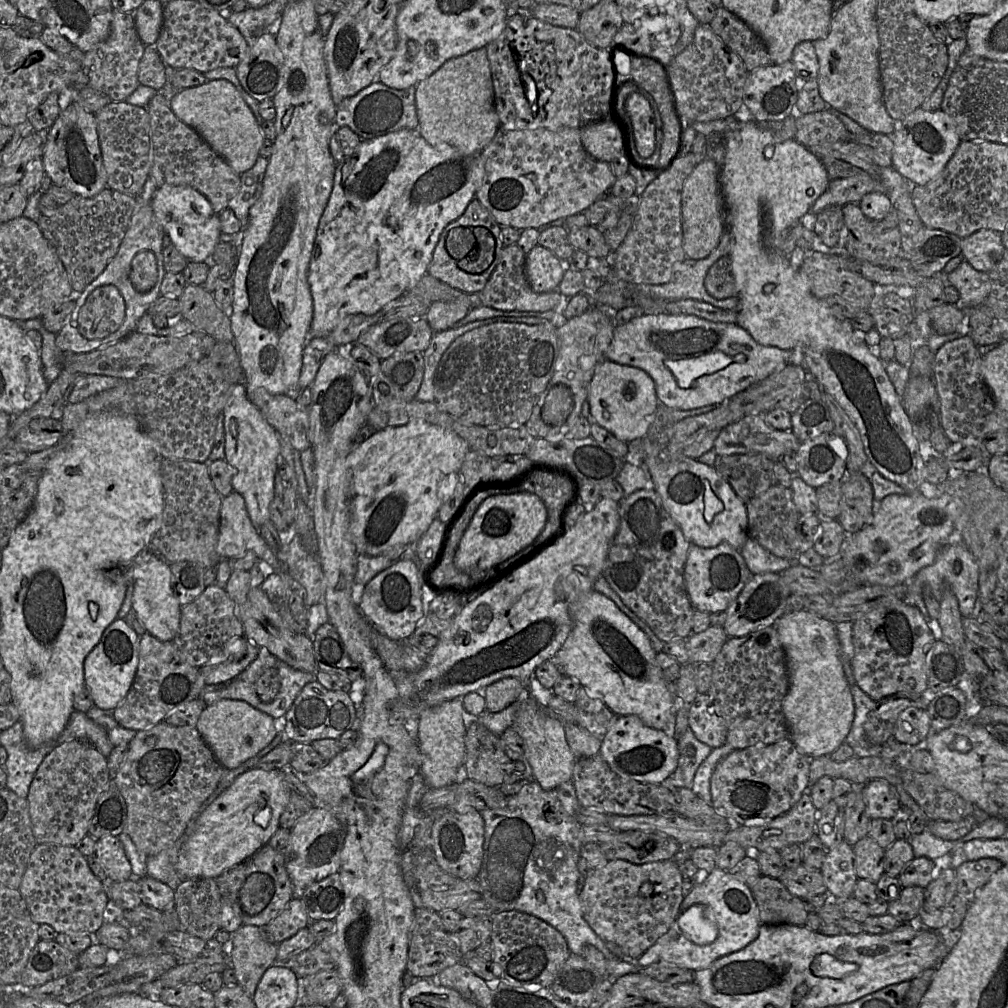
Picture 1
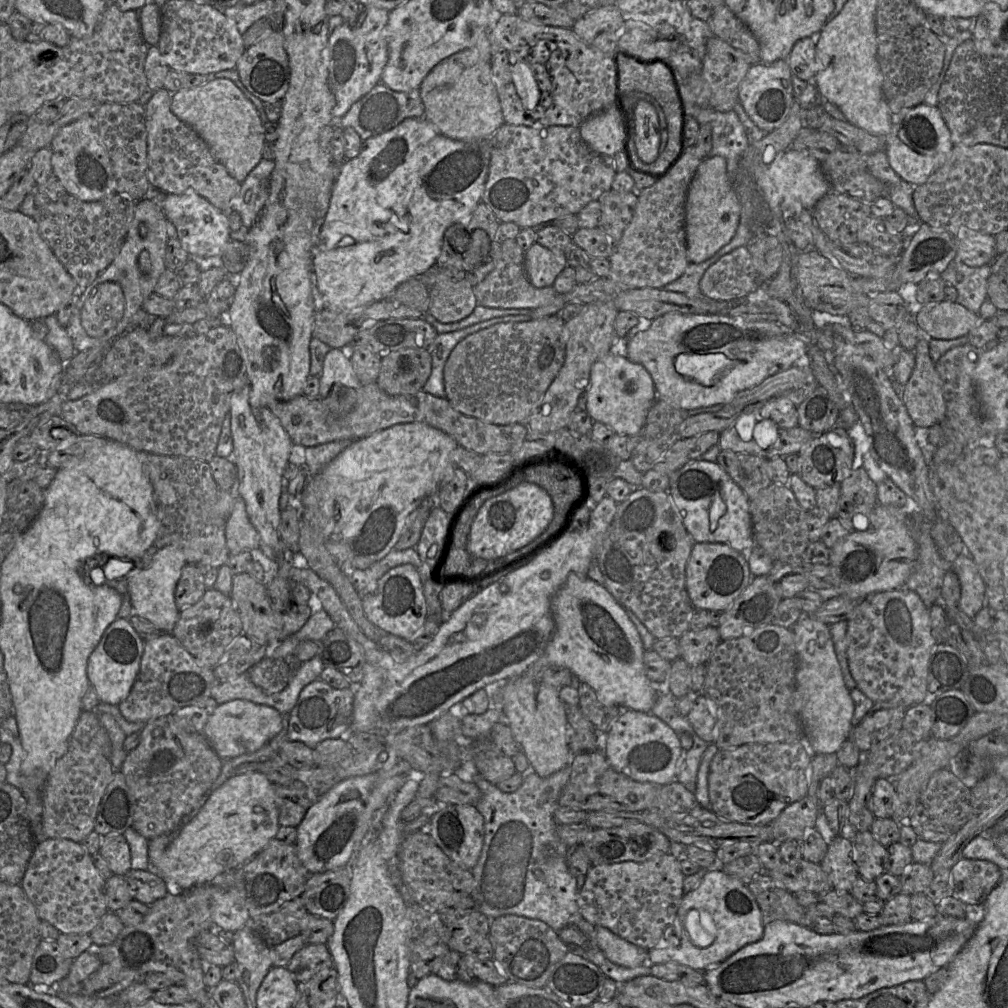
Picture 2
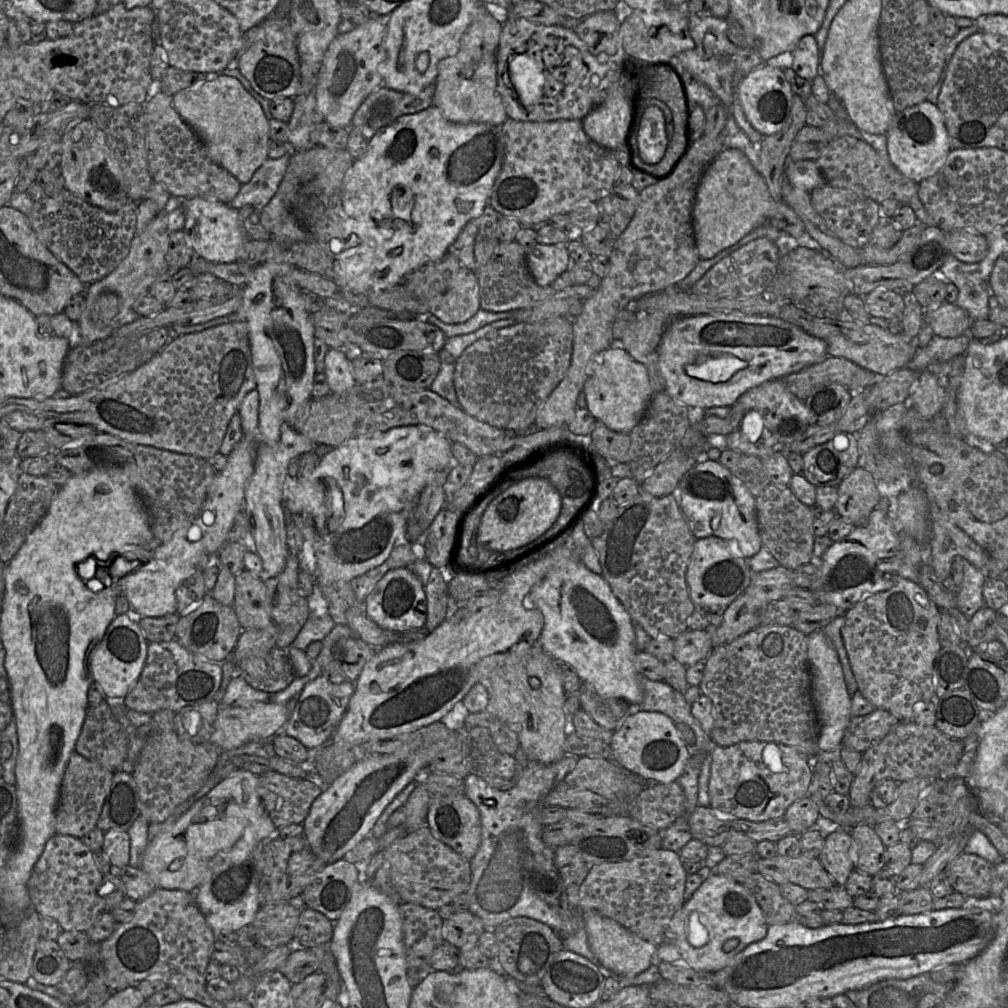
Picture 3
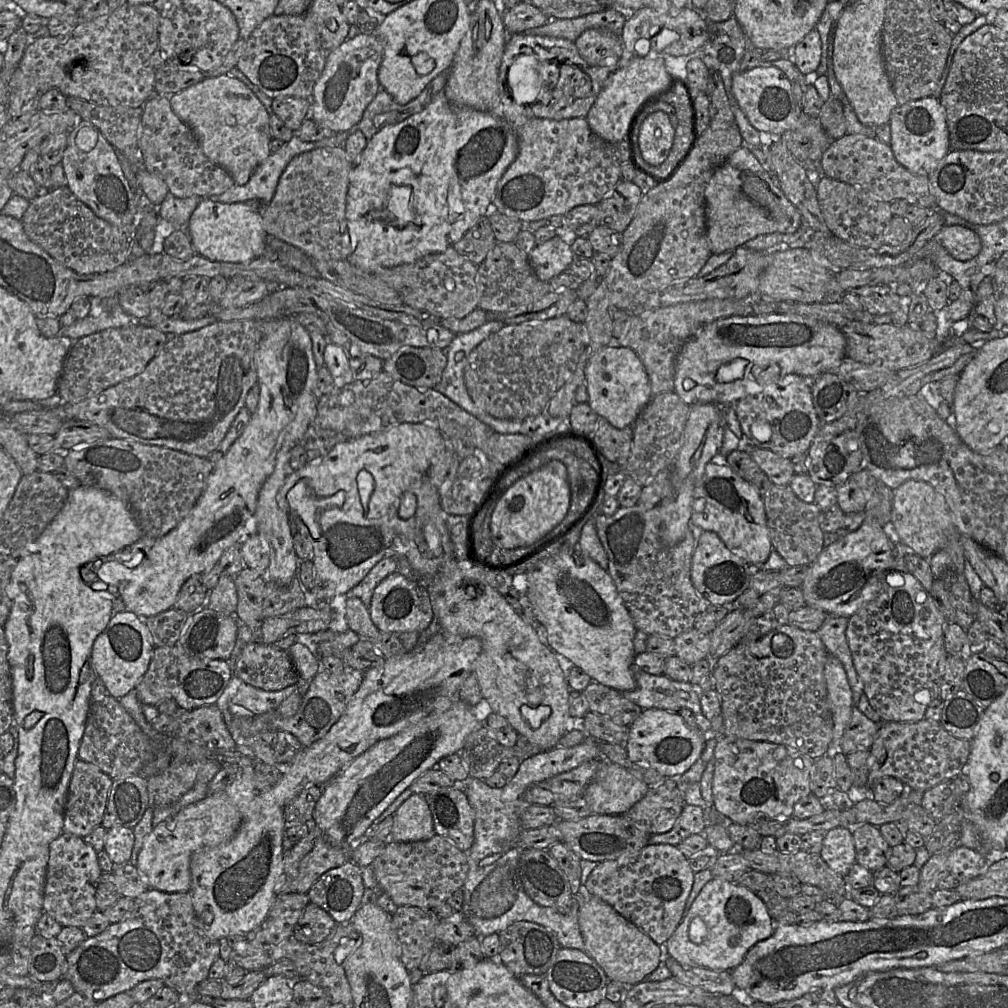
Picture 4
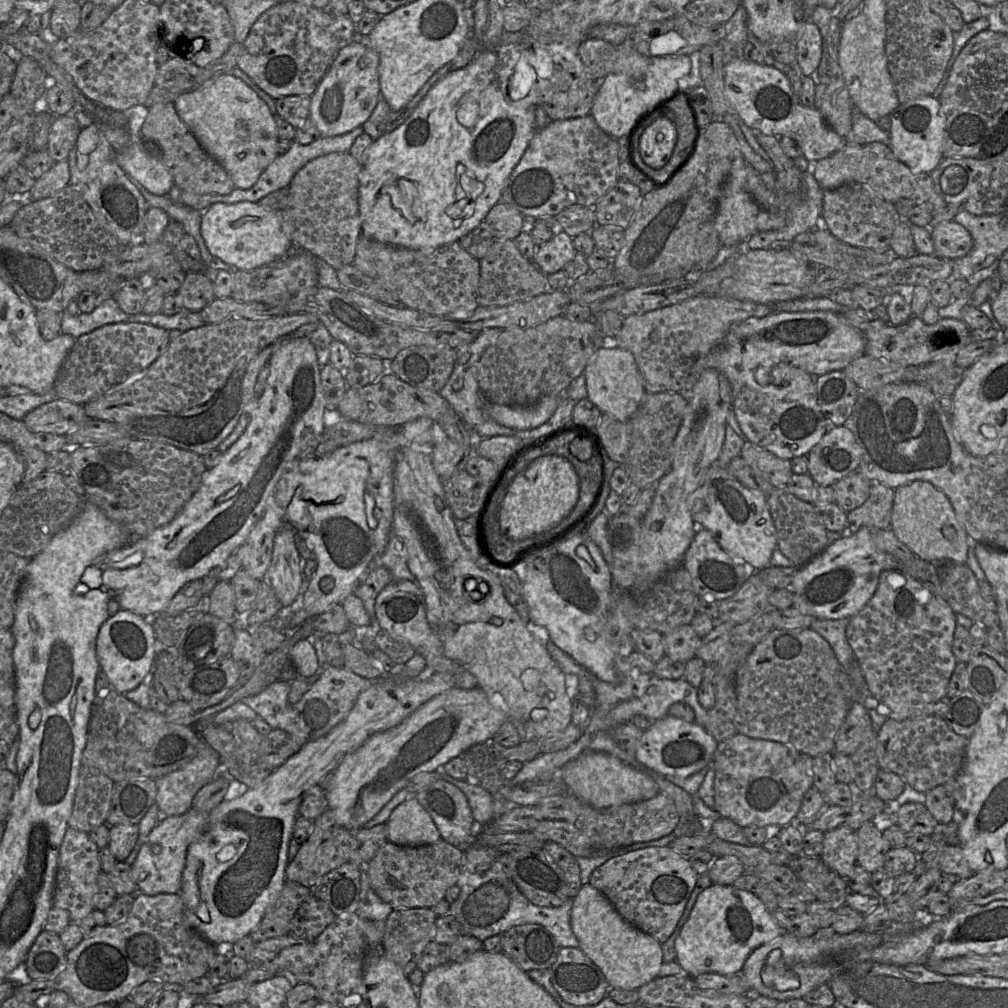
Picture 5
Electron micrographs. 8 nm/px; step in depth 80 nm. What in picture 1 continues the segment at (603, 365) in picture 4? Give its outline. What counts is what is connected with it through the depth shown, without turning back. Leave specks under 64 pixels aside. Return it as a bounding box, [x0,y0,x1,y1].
[587,359,660,443]

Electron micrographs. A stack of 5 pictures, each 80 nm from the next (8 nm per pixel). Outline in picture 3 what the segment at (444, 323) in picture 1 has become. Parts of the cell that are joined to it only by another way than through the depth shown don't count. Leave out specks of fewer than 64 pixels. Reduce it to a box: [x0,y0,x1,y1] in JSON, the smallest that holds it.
[402,253,480,324]

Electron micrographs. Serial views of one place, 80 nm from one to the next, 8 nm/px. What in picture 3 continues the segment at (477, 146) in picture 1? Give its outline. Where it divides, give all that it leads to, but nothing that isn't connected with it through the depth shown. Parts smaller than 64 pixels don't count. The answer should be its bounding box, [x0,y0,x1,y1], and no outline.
[432,4,507,127]

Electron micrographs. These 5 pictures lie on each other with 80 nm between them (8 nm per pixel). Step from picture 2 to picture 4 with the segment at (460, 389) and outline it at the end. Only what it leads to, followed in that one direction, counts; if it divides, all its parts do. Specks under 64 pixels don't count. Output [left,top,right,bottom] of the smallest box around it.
[464,315,586,420]

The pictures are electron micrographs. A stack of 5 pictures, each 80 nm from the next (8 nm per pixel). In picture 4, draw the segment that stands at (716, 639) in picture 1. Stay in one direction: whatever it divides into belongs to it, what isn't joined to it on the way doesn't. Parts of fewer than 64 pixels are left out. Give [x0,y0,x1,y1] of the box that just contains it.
[674,627,710,666]

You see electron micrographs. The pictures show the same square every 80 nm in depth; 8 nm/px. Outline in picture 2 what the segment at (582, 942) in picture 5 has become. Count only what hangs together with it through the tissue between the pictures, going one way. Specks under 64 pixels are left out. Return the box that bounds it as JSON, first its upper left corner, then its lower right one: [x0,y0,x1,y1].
[596,927,648,968]

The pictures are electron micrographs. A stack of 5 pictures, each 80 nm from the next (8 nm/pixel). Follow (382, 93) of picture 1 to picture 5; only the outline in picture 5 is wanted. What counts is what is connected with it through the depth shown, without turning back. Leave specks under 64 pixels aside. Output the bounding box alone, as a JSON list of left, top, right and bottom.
[361,67,458,140]

